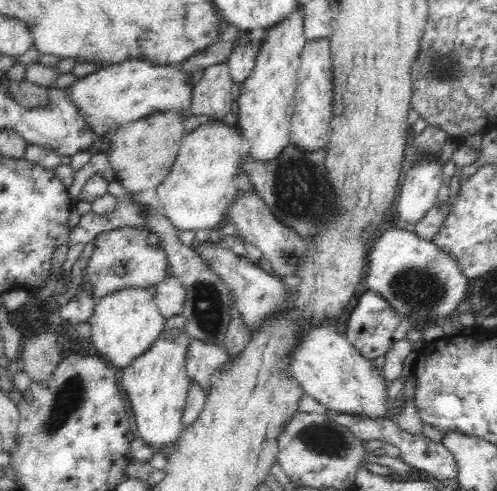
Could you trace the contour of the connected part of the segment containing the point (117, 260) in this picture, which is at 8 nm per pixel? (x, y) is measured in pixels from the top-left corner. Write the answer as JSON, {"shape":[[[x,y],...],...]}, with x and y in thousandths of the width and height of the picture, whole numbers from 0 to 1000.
{"shape":[[[241,464],[211,470],[191,493],[191,507],[167,546],[167,578],[185,589],[185,605],[205,609],[245,587],[298,589],[326,574],[338,560],[340,530],[332,521],[332,501],[320,485],[316,503],[294,491],[296,468],[284,464]]]}

